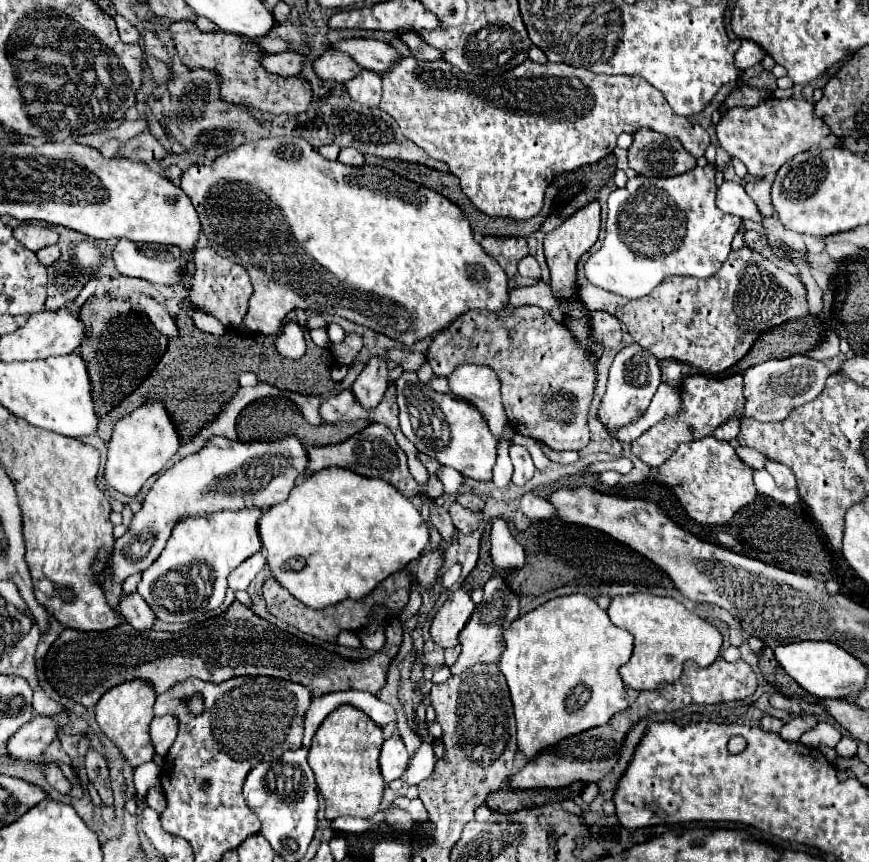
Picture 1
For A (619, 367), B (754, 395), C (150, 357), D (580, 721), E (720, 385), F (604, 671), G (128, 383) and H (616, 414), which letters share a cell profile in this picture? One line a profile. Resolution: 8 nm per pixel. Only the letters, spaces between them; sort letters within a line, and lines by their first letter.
A H
B
C G
D F
E

